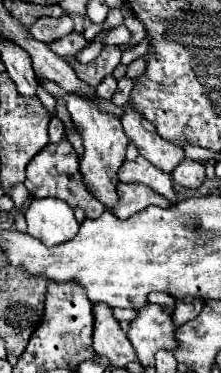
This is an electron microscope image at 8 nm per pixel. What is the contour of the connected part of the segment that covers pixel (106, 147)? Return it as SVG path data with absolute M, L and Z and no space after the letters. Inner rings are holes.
M63 92L63 100L65 106L71 114L73 124L79 128L81 138L83 138L83 146L85 146L85 154L81 158L81 174L83 174L83 182L85 186L89 186L91 190L95 190L95 198L99 198L99 202L107 208L113 208L117 202L117 170L119 166L125 162L125 148L127 148L127 136L121 128L121 120L115 118L115 114L103 112L97 106L95 98L89 96L79 96L79 94L71 94L71 92Z

